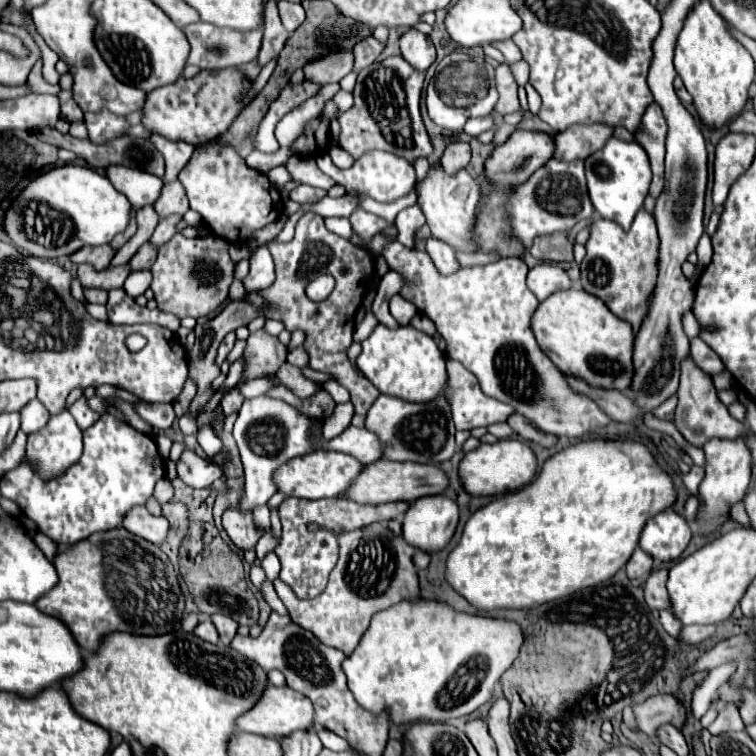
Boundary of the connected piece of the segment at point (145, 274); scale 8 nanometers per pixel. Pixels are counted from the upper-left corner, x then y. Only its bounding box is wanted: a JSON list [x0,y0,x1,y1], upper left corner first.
[124,269,152,297]

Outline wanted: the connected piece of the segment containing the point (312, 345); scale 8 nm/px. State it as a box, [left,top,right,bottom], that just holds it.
[188,213,380,427]

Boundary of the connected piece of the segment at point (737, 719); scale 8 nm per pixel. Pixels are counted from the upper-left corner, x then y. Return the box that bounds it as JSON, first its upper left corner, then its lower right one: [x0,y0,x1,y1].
[708,703,744,735]

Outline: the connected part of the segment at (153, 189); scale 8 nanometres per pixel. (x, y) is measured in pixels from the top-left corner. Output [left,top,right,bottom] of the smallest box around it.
[106,165,164,209]

